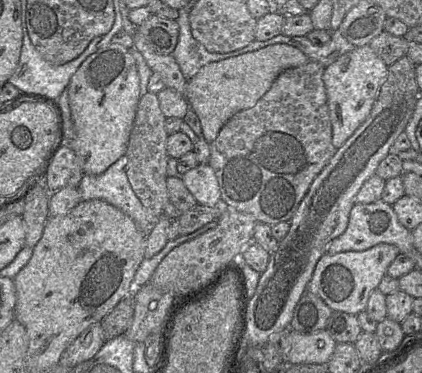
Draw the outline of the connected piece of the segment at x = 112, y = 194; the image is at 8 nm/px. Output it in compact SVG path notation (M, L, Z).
M124 155L102 174L83 174L78 185L81 200L101 199L108 202L128 215L148 235L155 224L149 222L144 206L130 186L126 164L127 157Z

